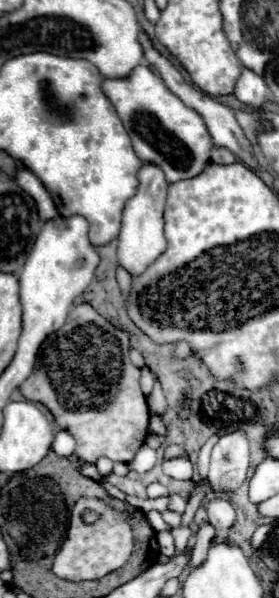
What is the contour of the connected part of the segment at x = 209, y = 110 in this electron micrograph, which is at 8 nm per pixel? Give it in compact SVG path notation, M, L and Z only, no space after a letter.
M140 33L140 43L144 45L144 55L146 55L146 59L148 59L150 65L160 73L160 77L162 77L164 83L166 83L166 87L168 87L174 95L178 95L188 107L192 107L192 109L196 109L196 111L200 113L200 117L204 119L204 123L206 123L206 127L208 127L208 131L210 131L210 135L212 135L212 139L214 139L214 143L216 143L218 147L226 147L228 151L232 151L232 153L234 153L244 165L248 165L250 169L256 169L258 163L256 163L256 157L254 157L252 143L250 143L250 139L244 135L242 127L238 125L238 121L236 121L236 117L234 117L234 111L228 109L228 107L224 107L222 103L218 103L214 97L206 95L204 91L188 85L188 83L182 79L180 71L176 71L176 69L172 67L172 63L170 63L166 57L162 57L162 55L152 47L152 43L150 43L150 39L146 37L146 33Z

